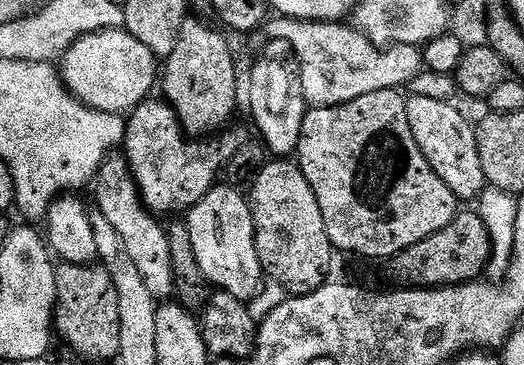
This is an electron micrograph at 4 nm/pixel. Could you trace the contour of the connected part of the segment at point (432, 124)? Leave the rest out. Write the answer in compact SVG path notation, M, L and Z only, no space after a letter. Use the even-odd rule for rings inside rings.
M412 97L407 100L407 115L411 123L411 131L423 151L423 155L431 163L431 167L436 171L443 183L451 187L451 191L457 196L458 202L473 201L484 189L487 189L483 163L479 157L479 143L477 142L477 130L474 122L463 119L455 107L449 105L448 100L440 101L437 97Z

